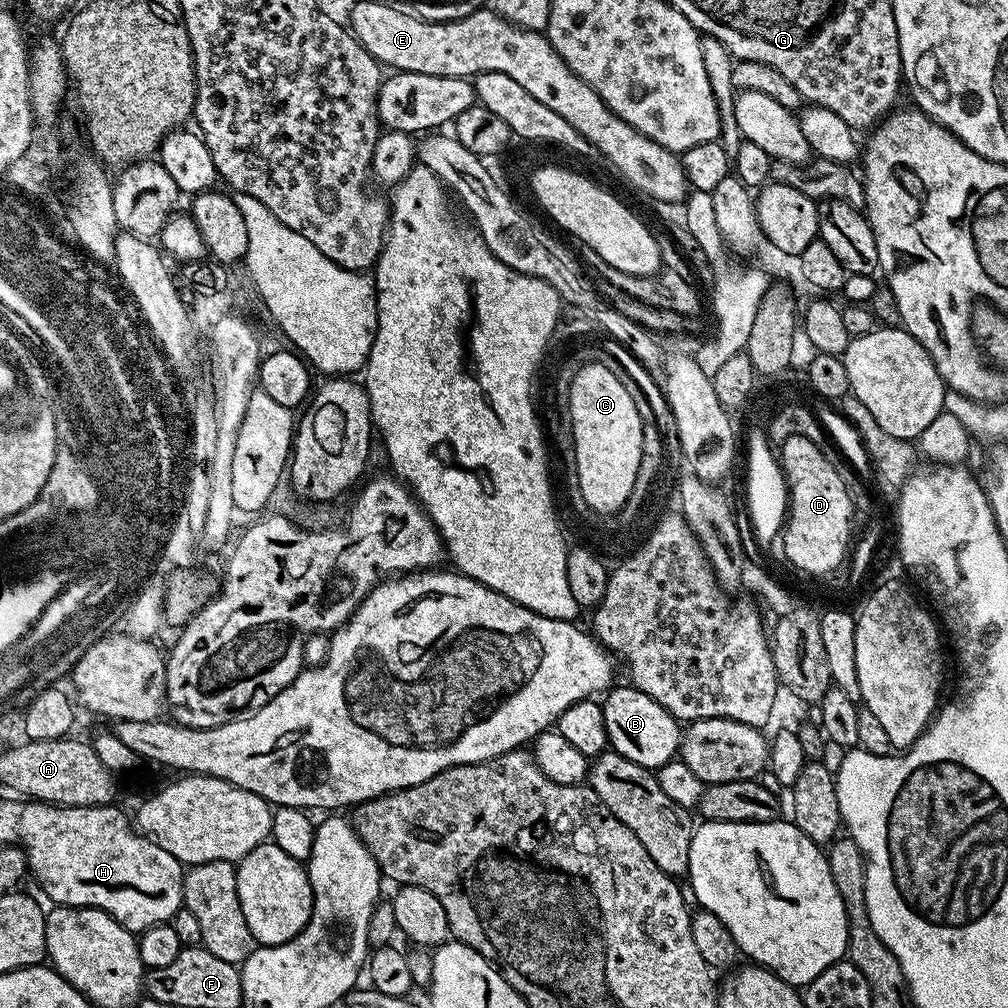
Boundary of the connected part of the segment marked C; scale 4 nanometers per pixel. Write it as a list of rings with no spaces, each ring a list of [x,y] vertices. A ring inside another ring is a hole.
[[[600,364],[583,365],[574,374],[569,414],[582,497],[593,513],[616,514],[630,498],[642,460],[643,416],[625,386]]]

